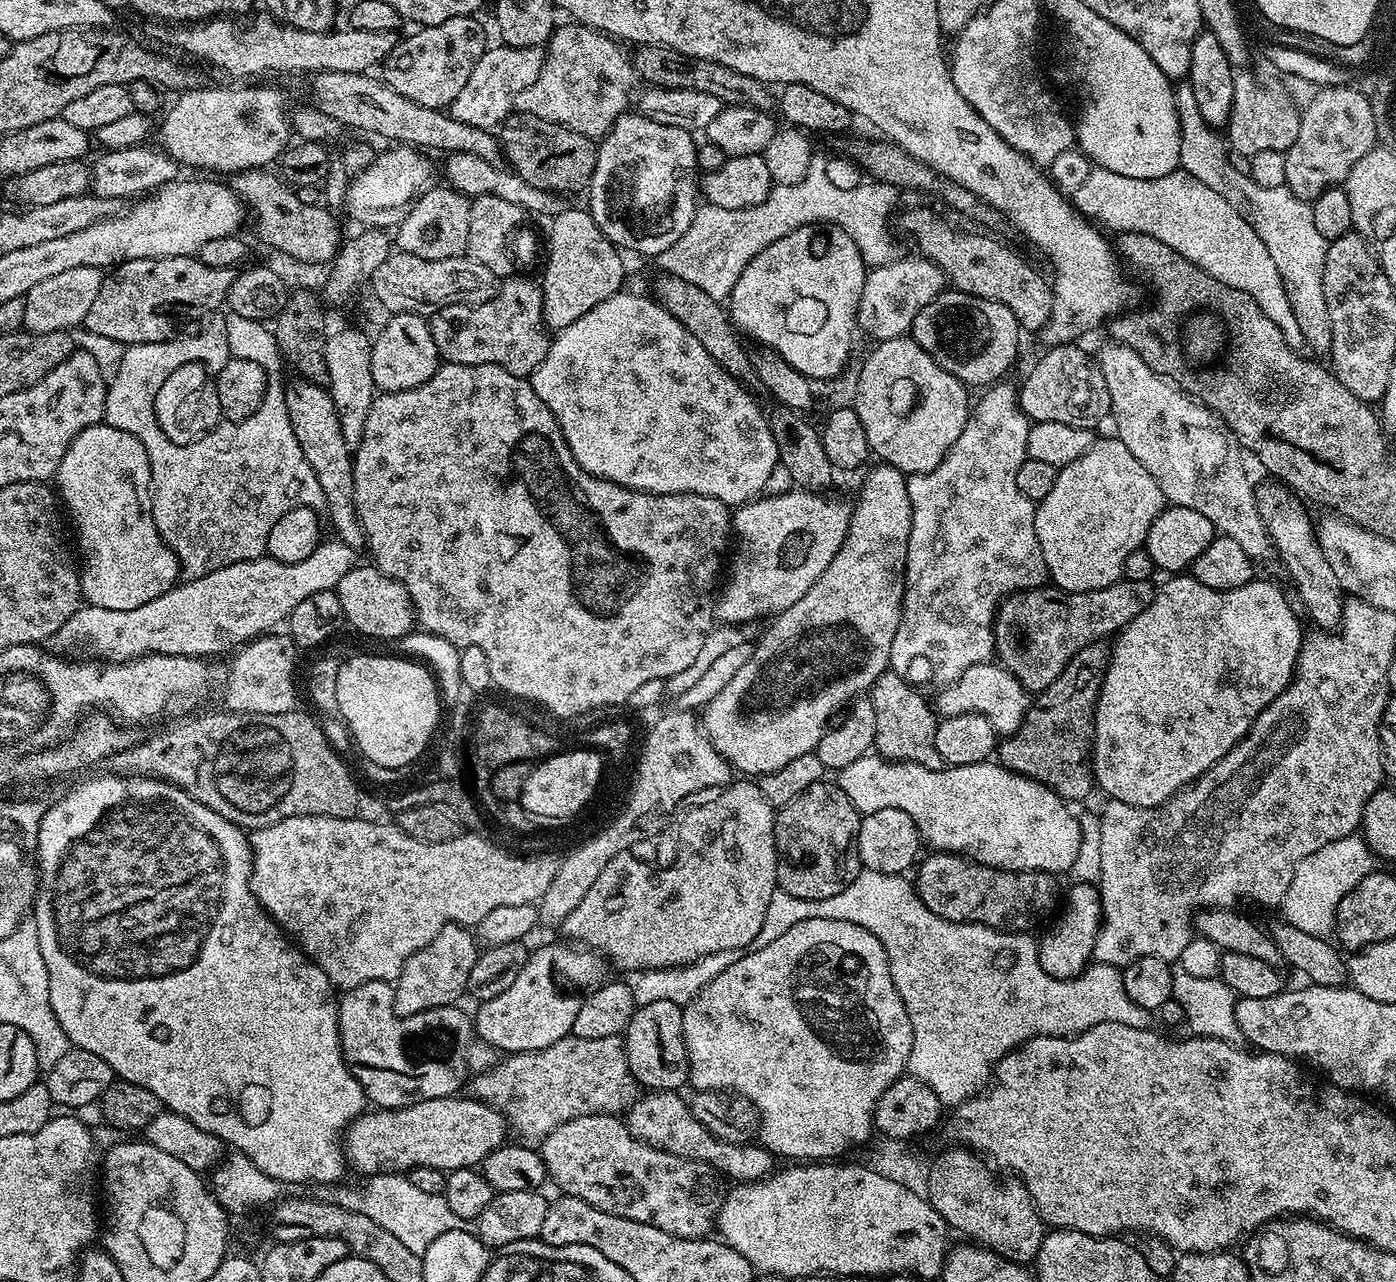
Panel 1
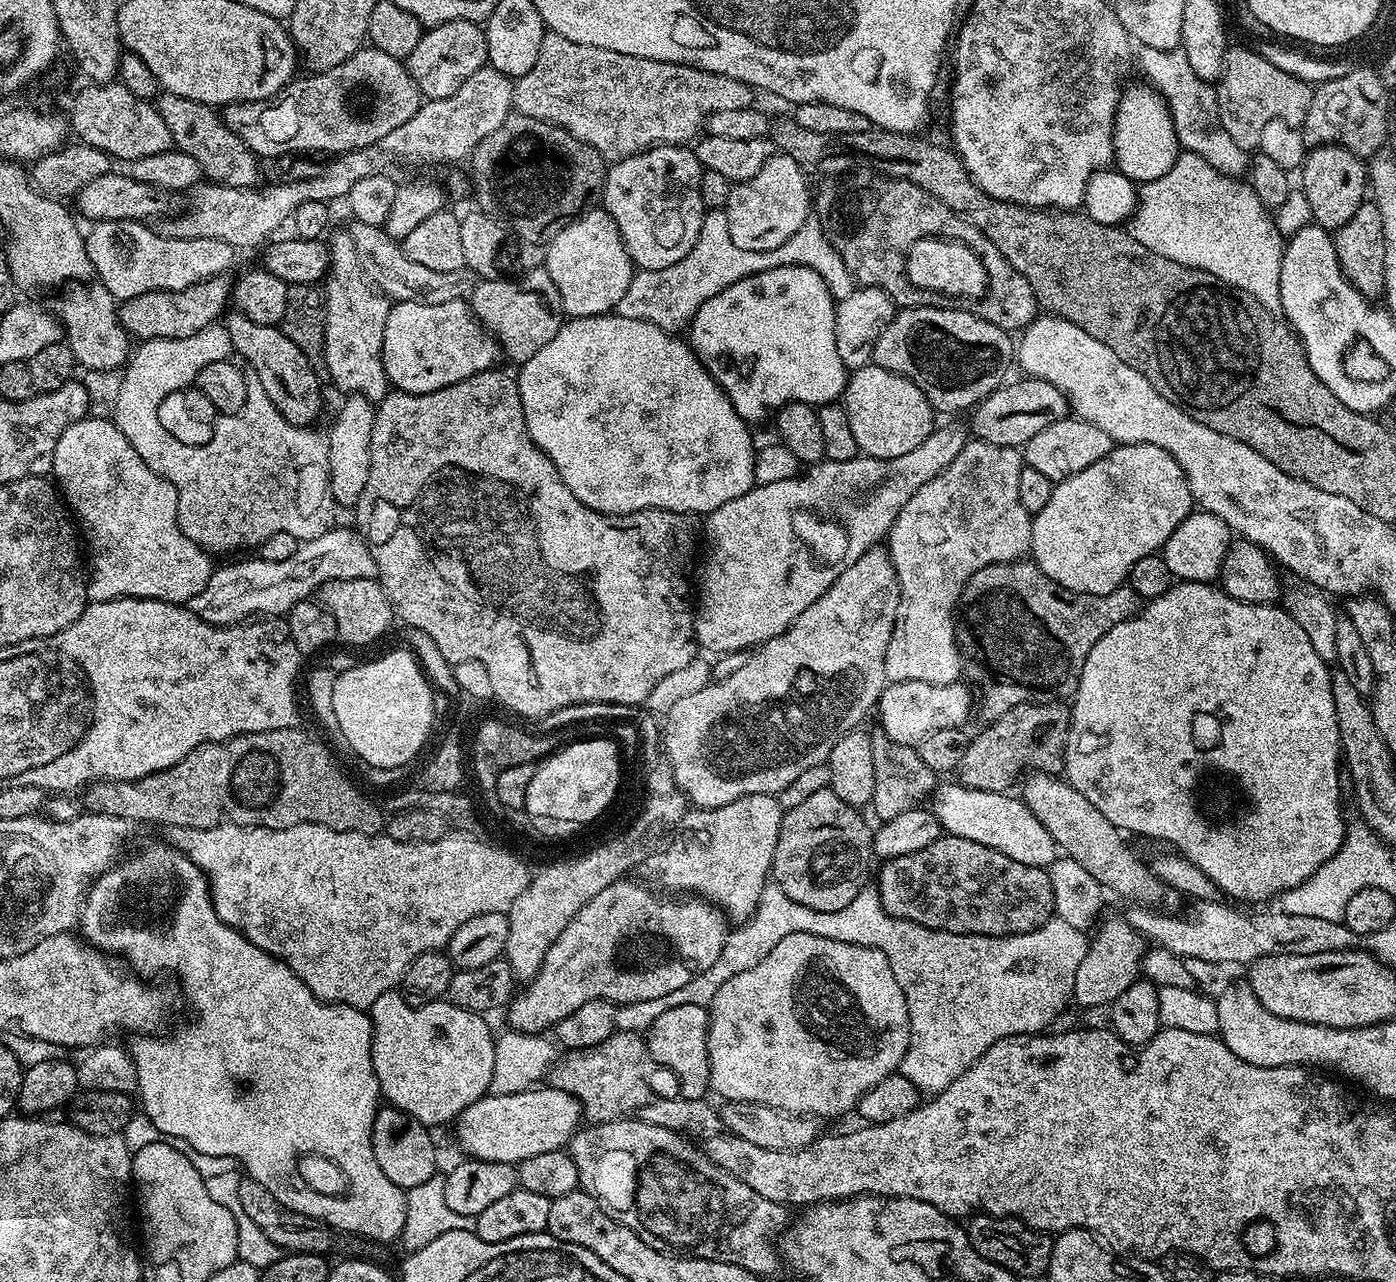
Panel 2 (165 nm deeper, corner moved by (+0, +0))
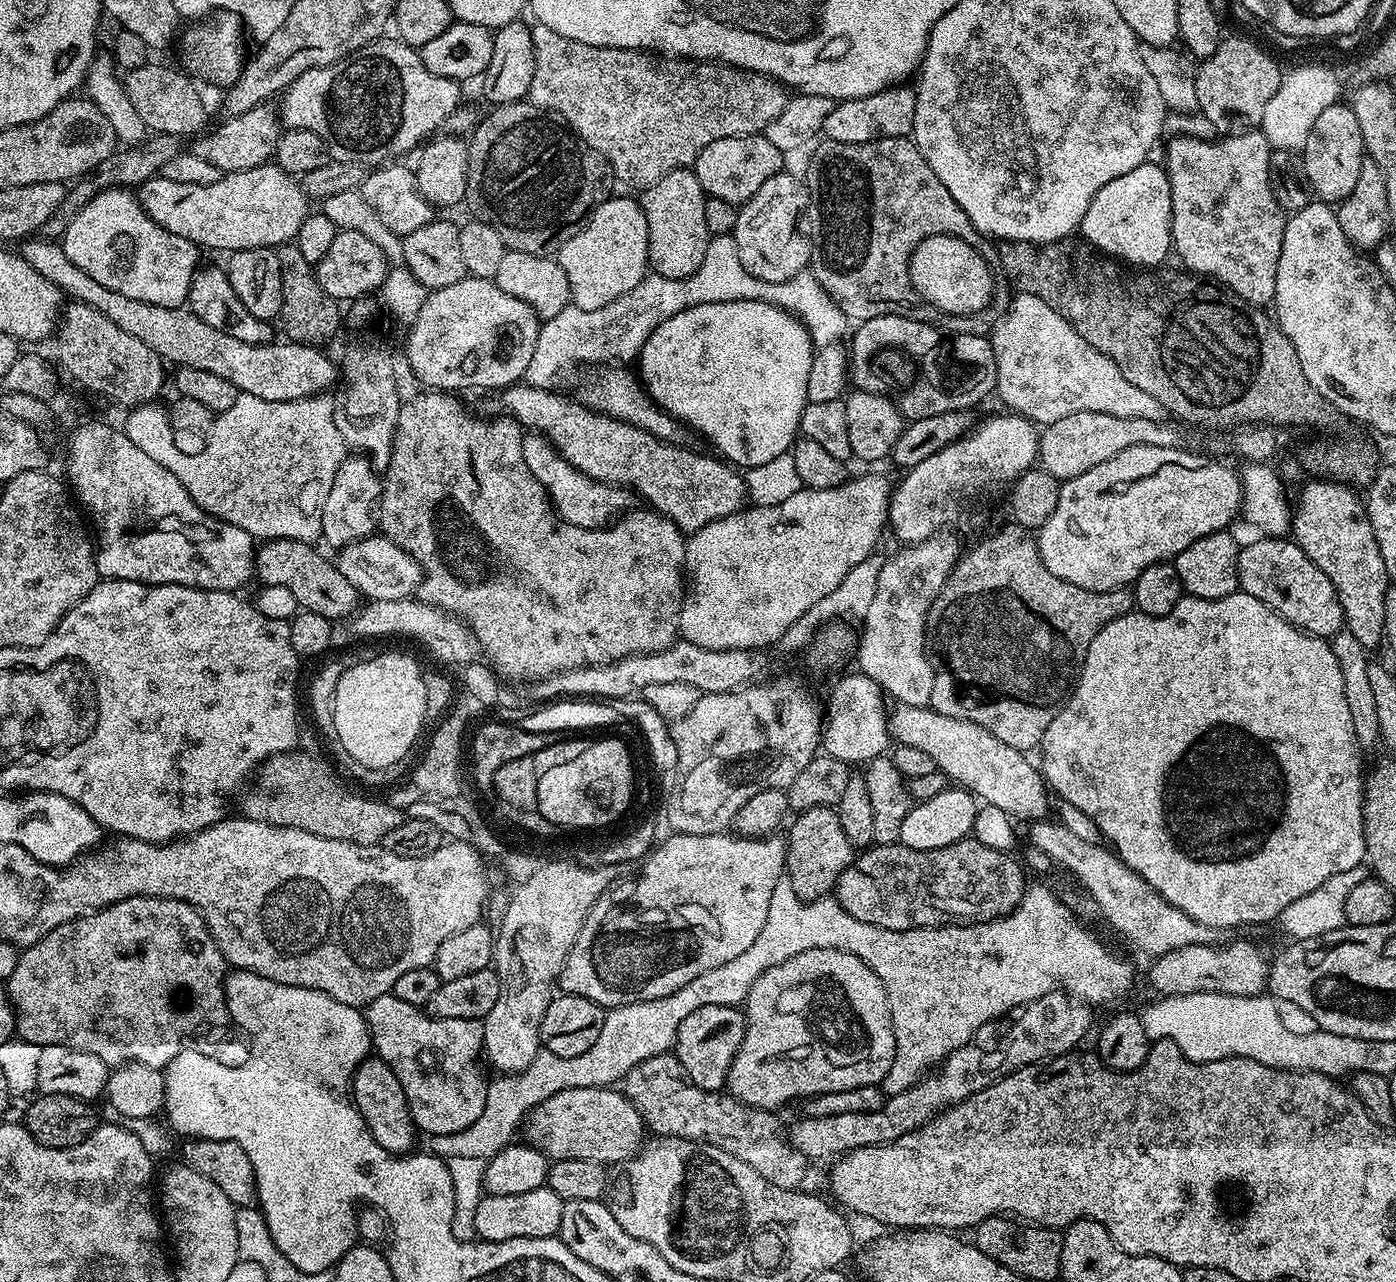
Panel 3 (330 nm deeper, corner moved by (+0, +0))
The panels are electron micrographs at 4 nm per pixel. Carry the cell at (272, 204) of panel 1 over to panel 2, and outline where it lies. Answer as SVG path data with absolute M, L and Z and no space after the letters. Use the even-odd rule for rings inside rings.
M164 92L155 105L162 114L162 122L170 130L173 145L179 151L190 154L209 181L235 188L251 188L257 183L256 153L246 146L242 138L238 138L238 134L234 134L234 130L227 128L223 115L213 105L194 102L169 92Z

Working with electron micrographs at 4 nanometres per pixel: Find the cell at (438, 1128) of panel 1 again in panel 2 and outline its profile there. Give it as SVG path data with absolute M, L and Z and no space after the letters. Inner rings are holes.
M533 1086L524 1092L486 1095L478 1102L466 1106L463 1114L456 1117L456 1140L465 1148L467 1155L474 1160L486 1162L506 1162L519 1166L526 1158L534 1158L534 1154L550 1154L559 1152L572 1139L581 1127L582 1113L576 1097L551 1086Z

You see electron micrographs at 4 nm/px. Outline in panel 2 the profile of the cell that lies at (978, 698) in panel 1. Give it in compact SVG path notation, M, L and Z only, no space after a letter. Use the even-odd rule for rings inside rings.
M898 680L889 683L878 703L879 727L894 742L913 746L926 742L926 738L930 738L930 734L935 734L938 730L963 729L972 708L974 712L974 692L969 688L964 682L927 684L917 680Z

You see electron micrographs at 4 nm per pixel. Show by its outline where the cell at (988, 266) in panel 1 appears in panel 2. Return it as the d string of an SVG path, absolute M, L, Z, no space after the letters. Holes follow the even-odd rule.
M868 170L872 172L852 172L849 176L840 176L837 180L828 180L820 188L820 193L817 191L814 196L814 212L818 217L820 225L824 228L824 234L831 240L832 245L836 248L836 253L842 258L842 262L850 270L853 281L857 285L866 287L878 287L886 292L888 298L896 304L897 309L902 308L939 308L942 304L942 296L939 292L931 292L929 289L919 288L908 277L908 262L906 259L906 253L917 244L920 239L926 239L928 237L943 237L946 240L956 240L963 244L968 245L973 251L980 256L982 266L986 270L986 278L988 279L988 286L975 305L974 311L977 316L980 316L986 322L994 322L994 326L1003 328L1005 332L1009 334L1019 333L1021 330L1028 327L1038 315L1038 305L1036 303L1036 295L1034 290L1030 290L1030 282L1026 282L1026 278L1022 278L1022 274L1018 274L1018 270L1014 270L1014 266L1010 266L1010 262L1006 262L1006 258L1002 254L1002 250L998 250L998 246L994 246L994 242L990 242L990 238L986 238L982 234L982 230L978 230L974 226L970 226L970 222L966 222L958 214L954 214L954 210L950 210L950 206L946 206L946 202L938 202L938 198L934 198L934 194L926 194L926 190L922 190L922 186L914 186L914 182L906 182L905 180L899 180L893 176L885 176L883 172L879 170Z

